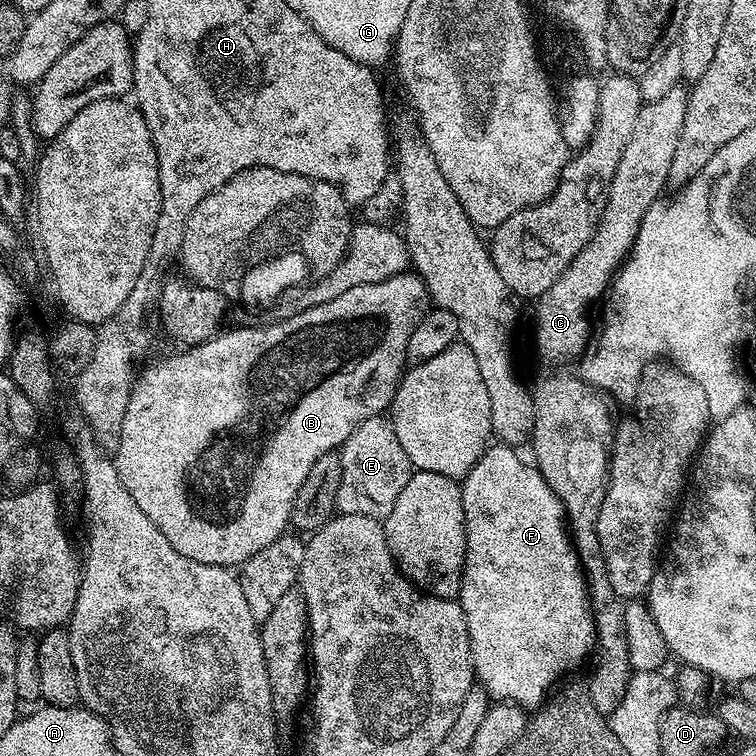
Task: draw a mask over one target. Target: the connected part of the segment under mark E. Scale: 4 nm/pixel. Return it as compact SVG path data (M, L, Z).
M383 415L369 416L352 431L346 443L340 445L338 455L342 462L342 482L338 485L336 512L366 514L383 521L390 514L394 502L398 502L398 494L402 494L414 471L391 423Z

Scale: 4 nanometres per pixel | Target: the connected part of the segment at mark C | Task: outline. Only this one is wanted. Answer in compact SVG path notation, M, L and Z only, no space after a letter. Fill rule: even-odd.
M671 88L662 98L641 103L630 142L626 142L626 150L622 150L622 162L618 162L618 170L608 187L608 201L590 242L535 305L536 348L548 360L580 358L589 347L588 307L609 291L620 265L632 252L646 210L661 199L660 191L668 184L670 162L674 162L674 150L688 109L688 92L682 89Z

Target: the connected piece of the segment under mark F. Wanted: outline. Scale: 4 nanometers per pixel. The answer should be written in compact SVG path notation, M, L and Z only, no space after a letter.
M503 442L493 443L484 449L484 453L478 458L476 465L468 471L468 475L463 477L460 484L462 510L466 522L466 558L464 559L458 602L466 614L472 671L479 687L483 688L493 701L517 704L519 708L535 710L548 699L563 672L574 671L587 656L589 659L593 655L596 646L596 621L592 619L592 606L588 598L588 581L585 580L584 570L580 566L580 555L576 553L576 547L572 545L572 537L566 523L562 502L550 490L546 478L542 478L540 471L527 459L524 461L516 452L519 451L515 447Z

